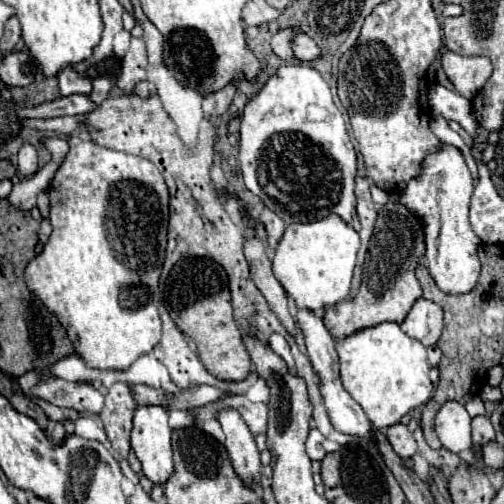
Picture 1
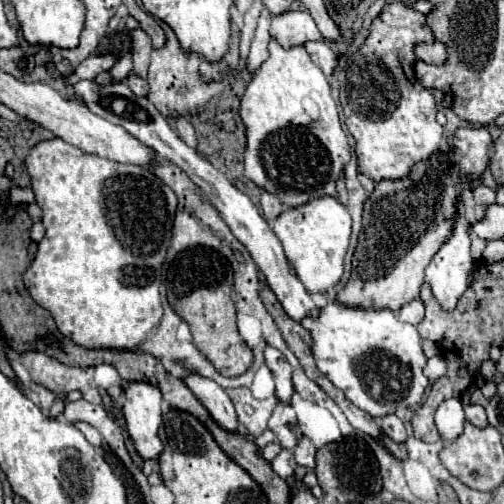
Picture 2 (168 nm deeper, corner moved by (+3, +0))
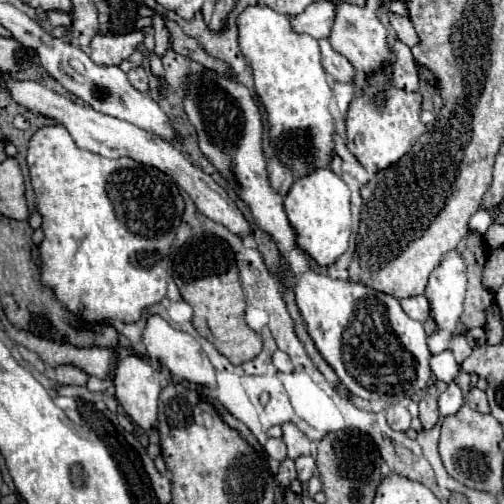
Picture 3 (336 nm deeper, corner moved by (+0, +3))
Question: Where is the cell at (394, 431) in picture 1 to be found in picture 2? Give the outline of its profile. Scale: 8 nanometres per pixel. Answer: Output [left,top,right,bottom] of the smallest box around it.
[381,414,407,442]

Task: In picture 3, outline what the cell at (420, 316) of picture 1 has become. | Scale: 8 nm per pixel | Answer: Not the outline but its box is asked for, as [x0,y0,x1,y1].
[402,295,430,323]

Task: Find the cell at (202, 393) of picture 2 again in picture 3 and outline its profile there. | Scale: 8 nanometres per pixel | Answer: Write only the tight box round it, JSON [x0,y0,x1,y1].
[142,315,216,391]

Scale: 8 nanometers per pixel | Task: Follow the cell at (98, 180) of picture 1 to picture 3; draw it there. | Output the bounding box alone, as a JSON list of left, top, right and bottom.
[28,125,184,323]

